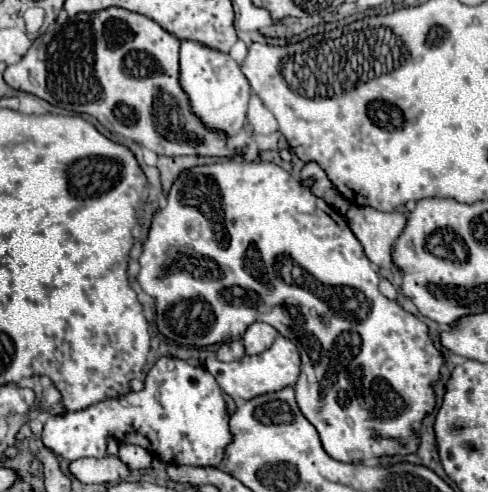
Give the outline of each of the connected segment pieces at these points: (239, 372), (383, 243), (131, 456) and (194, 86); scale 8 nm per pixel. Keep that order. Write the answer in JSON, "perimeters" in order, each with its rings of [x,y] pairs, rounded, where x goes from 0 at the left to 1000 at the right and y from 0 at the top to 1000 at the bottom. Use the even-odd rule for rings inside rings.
{"perimeters":[[[[570,683],[561,699],[529,724],[500,724],[484,736],[451,736],[439,724],[430,724],[418,732],[418,744],[443,768],[455,797],[463,797],[475,813],[516,813],[525,805],[566,797],[586,785],[602,785],[615,760],[615,720],[590,687]]],[[[721,415],[709,431],[709,447],[725,480],[742,492],[758,533],[779,545],[816,549],[803,533],[803,500],[832,455],[824,431],[779,431]]],[[[246,902],[242,927],[246,927],[246,935],[262,947],[266,959],[307,951],[307,943],[311,943],[311,927],[307,927],[295,911],[275,907],[275,902]]],[[[373,81],[369,85],[369,175],[385,191],[393,228],[414,244],[422,260],[459,268],[467,280],[484,276],[496,264],[504,248],[504,224],[508,224],[516,179],[504,154],[496,150],[492,134],[467,110],[434,102],[393,81]]]]}

